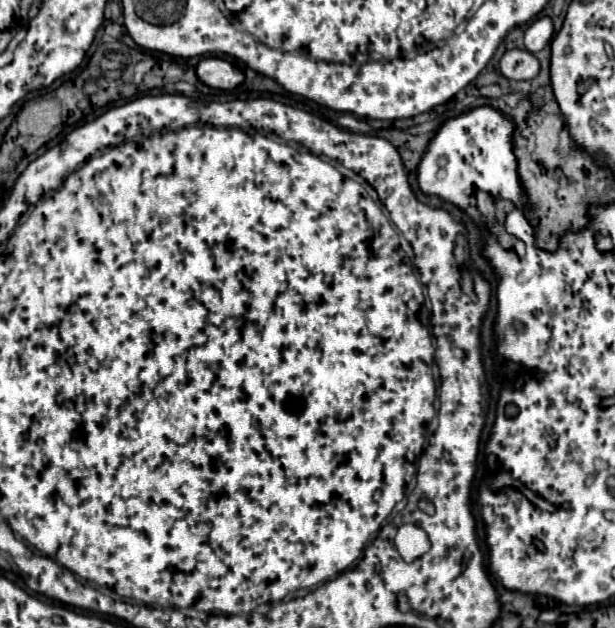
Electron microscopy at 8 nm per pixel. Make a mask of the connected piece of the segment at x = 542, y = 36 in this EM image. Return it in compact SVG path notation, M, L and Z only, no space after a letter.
M541 17L529 25L525 31L525 47L531 53L539 53L553 37L553 23L549 17Z

